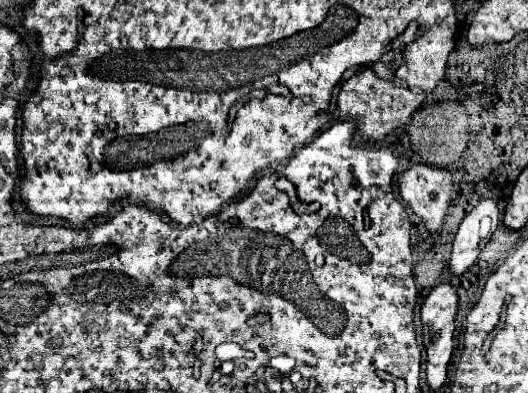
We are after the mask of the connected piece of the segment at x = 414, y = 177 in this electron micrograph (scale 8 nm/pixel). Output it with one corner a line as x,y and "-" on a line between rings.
417,163
417,165
407,167
397,177
397,185
399,185
399,197
413,209
413,213
417,217
421,217
421,221
425,223
425,229
429,233
437,233
441,229
441,225
443,225
443,219
447,215
447,209
449,209
453,193
455,193
451,171
445,169
445,167

